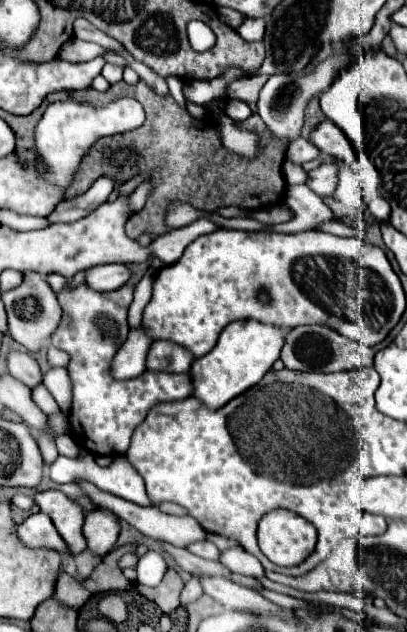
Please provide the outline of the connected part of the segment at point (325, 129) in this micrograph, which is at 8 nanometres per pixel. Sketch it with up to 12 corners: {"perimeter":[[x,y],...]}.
{"perimeter":[[322,121],[310,135],[320,153],[354,165],[350,139],[330,121]]}

